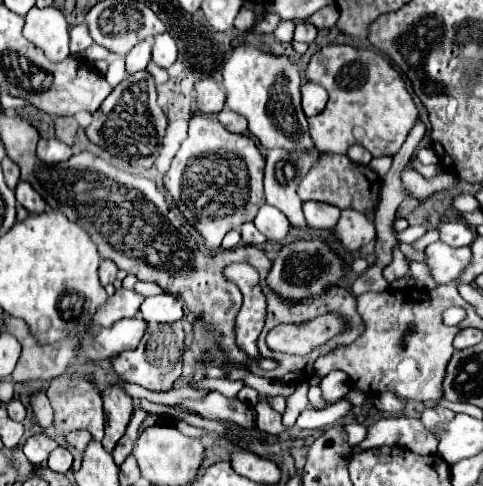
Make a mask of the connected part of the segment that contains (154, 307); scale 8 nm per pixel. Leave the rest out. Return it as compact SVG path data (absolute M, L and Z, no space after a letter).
M171 293L147 297L141 305L141 315L147 323L173 323L183 317L183 301Z

